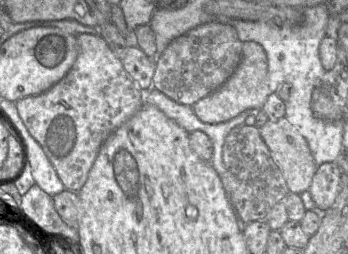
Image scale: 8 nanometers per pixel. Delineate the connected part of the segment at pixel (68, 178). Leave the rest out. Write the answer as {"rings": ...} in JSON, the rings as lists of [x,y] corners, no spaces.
{"rings":[[[78,34],[77,57],[68,73],[47,91],[16,101],[16,109],[30,135],[42,147],[66,190],[79,192],[87,181],[98,152],[105,140],[134,116],[145,104],[145,91],[131,79],[121,60],[99,34]]]}

